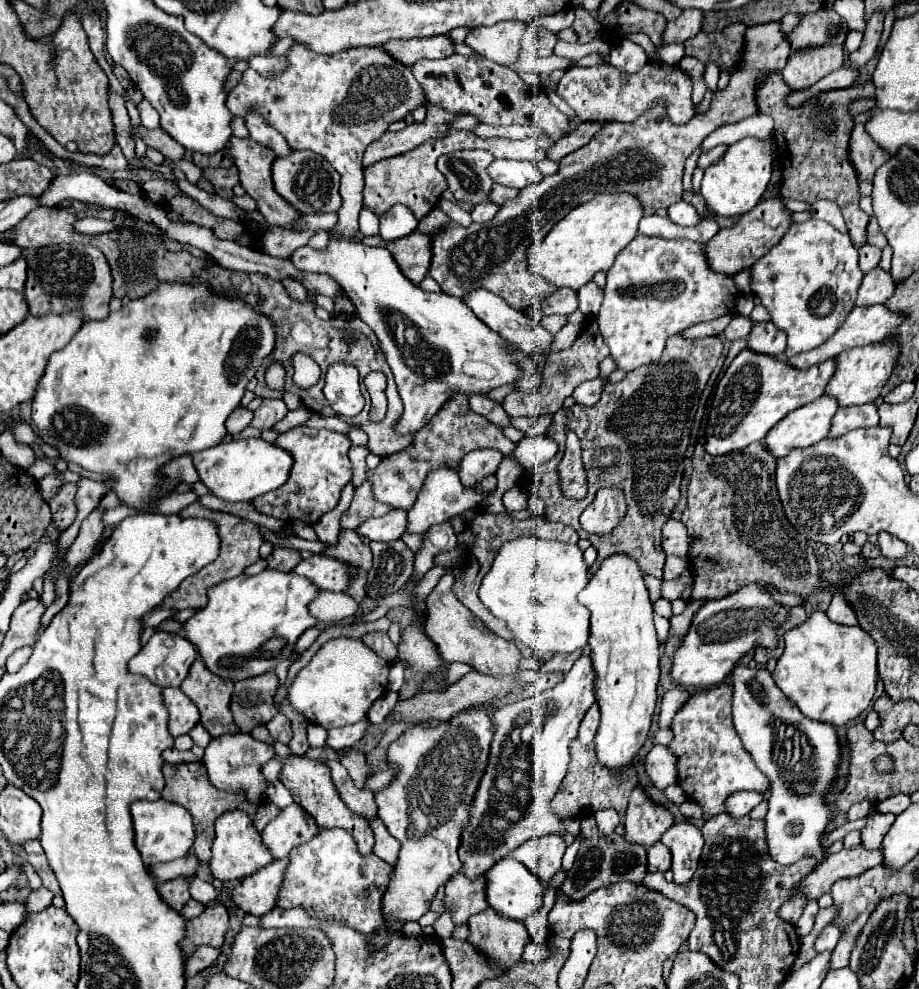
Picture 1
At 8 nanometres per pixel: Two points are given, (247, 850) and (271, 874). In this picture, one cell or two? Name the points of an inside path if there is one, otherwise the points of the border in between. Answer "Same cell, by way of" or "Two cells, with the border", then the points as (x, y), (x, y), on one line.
Two cells, with the border (231, 885), (241, 881), (243, 878), (252, 876), (274, 859)

